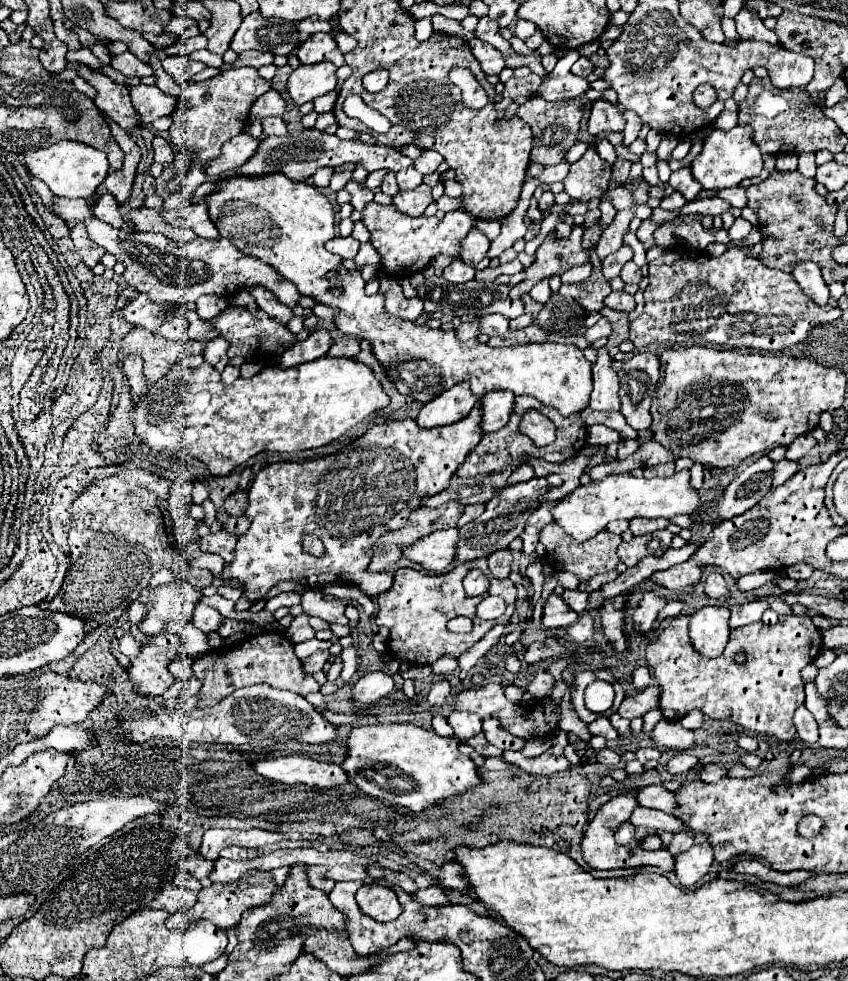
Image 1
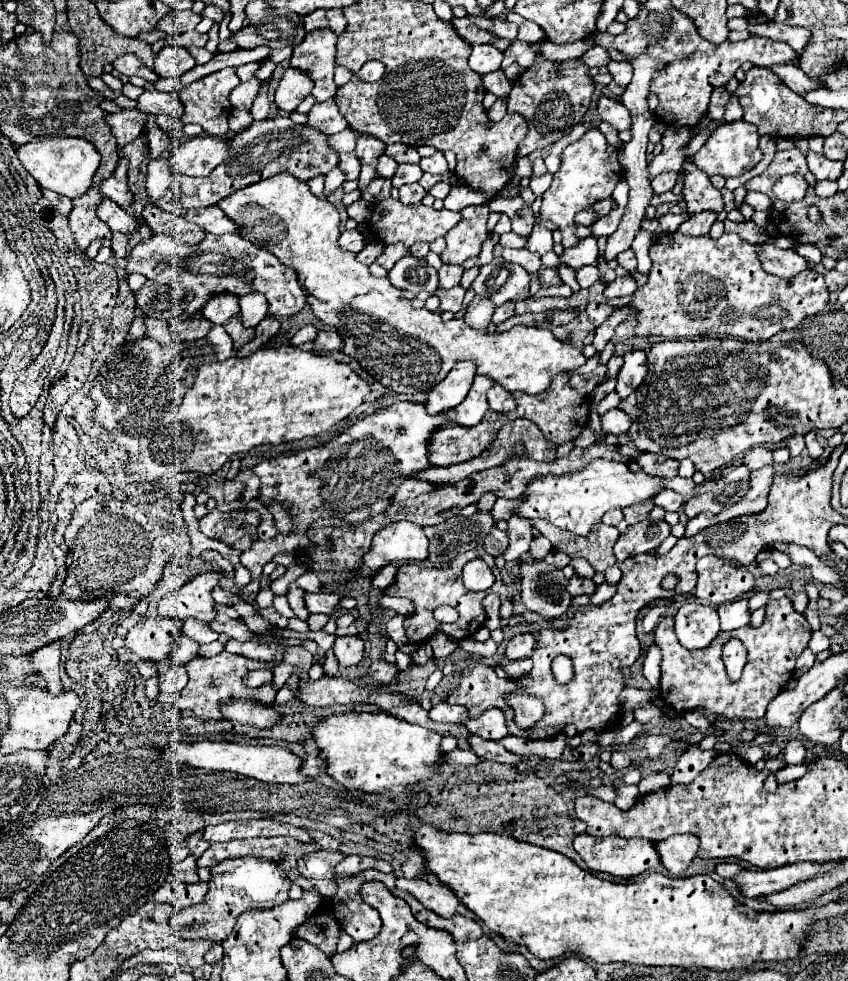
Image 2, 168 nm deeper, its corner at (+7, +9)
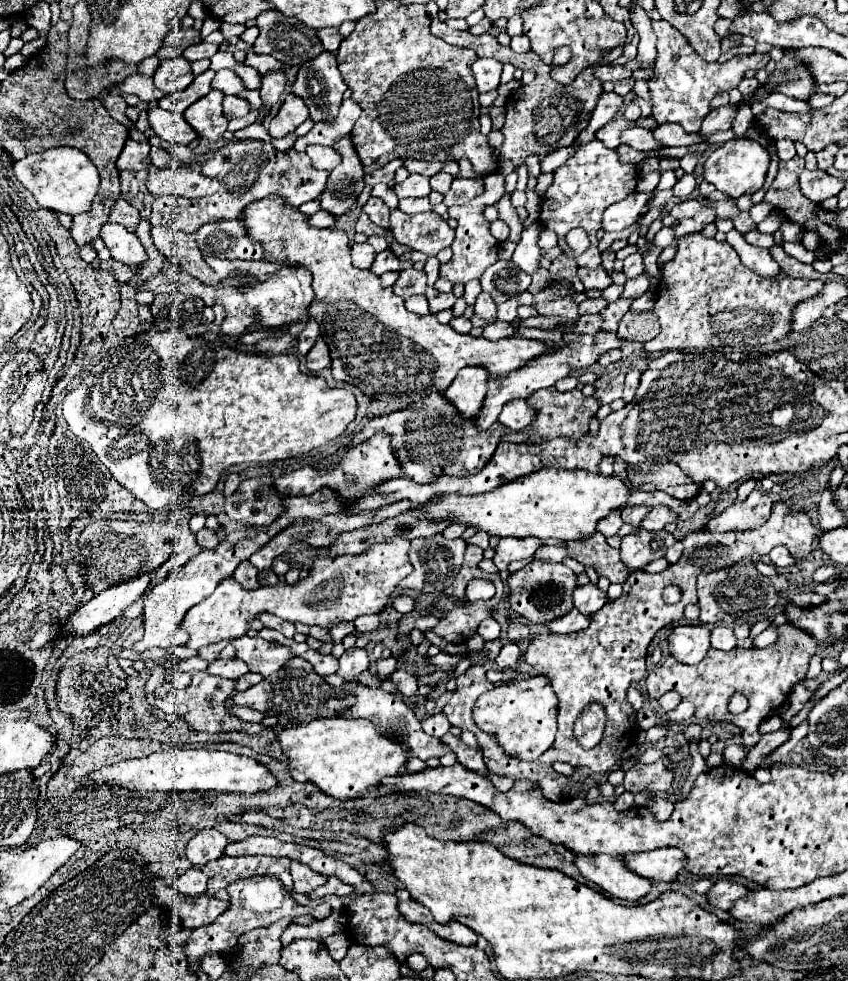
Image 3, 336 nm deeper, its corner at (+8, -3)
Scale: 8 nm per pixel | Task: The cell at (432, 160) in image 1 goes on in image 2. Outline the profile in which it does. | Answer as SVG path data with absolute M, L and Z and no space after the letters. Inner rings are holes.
M439 151L439 153L435 153L433 157L423 157L421 161L419 161L419 165L421 165L421 169L423 171L427 171L427 173L447 173L449 169L447 169L447 161L445 161L445 157L443 157L443 153Z

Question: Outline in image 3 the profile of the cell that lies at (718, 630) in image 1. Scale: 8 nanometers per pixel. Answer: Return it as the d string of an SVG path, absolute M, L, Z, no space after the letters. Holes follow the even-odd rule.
M704 623L698 625L678 625L672 629L670 637L670 653L686 665L700 663L710 649L710 629Z

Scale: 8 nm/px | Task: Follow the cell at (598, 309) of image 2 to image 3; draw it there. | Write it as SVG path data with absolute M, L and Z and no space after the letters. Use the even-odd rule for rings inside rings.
M618 299L616 303L610 303L604 311L600 311L600 317L604 317L604 331L614 331L618 329L618 321L622 315L628 311L632 299Z

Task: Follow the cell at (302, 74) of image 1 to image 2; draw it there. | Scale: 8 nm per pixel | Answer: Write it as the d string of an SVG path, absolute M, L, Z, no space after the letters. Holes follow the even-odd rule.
M289 67L277 87L275 105L285 113L293 113L297 105L311 93L311 89L313 89L313 81L309 81L305 73L297 73L297 69Z

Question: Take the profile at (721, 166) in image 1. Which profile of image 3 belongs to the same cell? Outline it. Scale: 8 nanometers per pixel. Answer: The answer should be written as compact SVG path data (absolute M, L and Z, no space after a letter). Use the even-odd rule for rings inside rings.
M744 137L742 139L730 139L708 155L708 159L704 163L704 179L708 183L712 183L718 191L724 191L736 199L744 193L750 195L764 185L768 163L770 163L770 155L758 141L744 139Z

